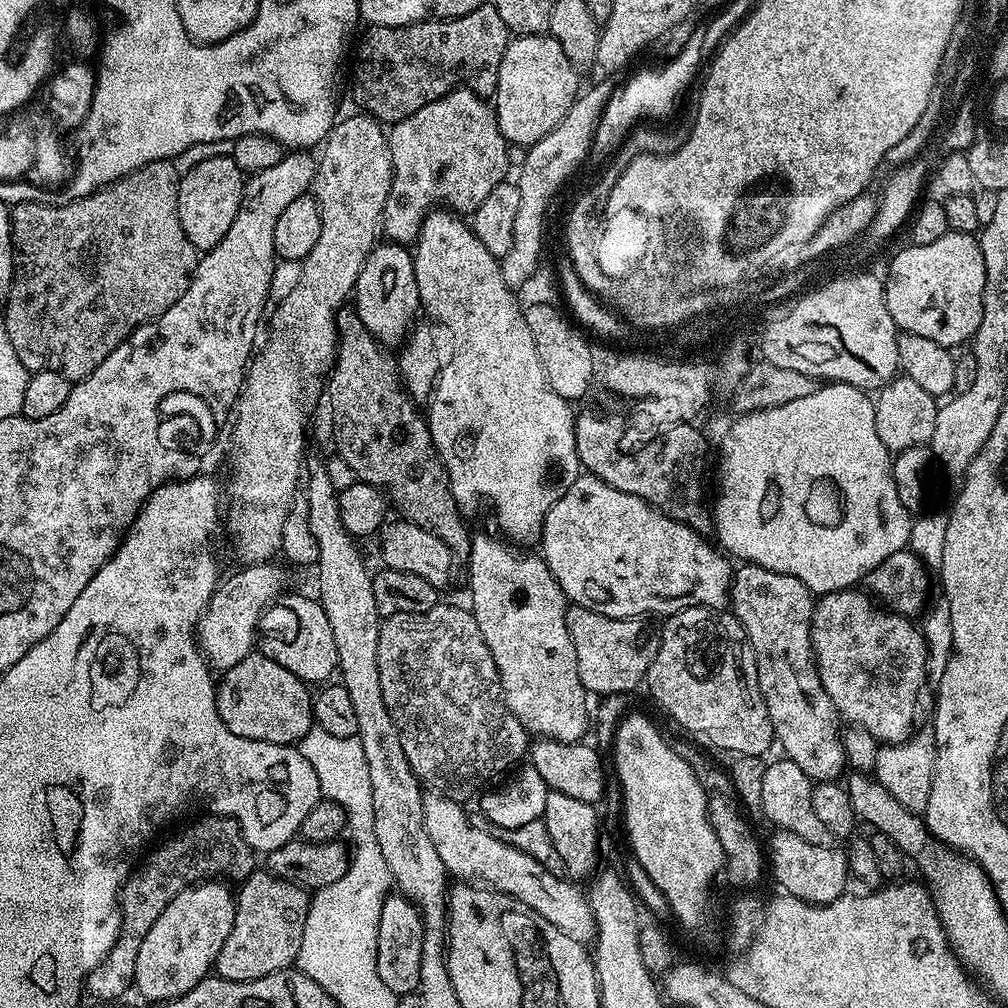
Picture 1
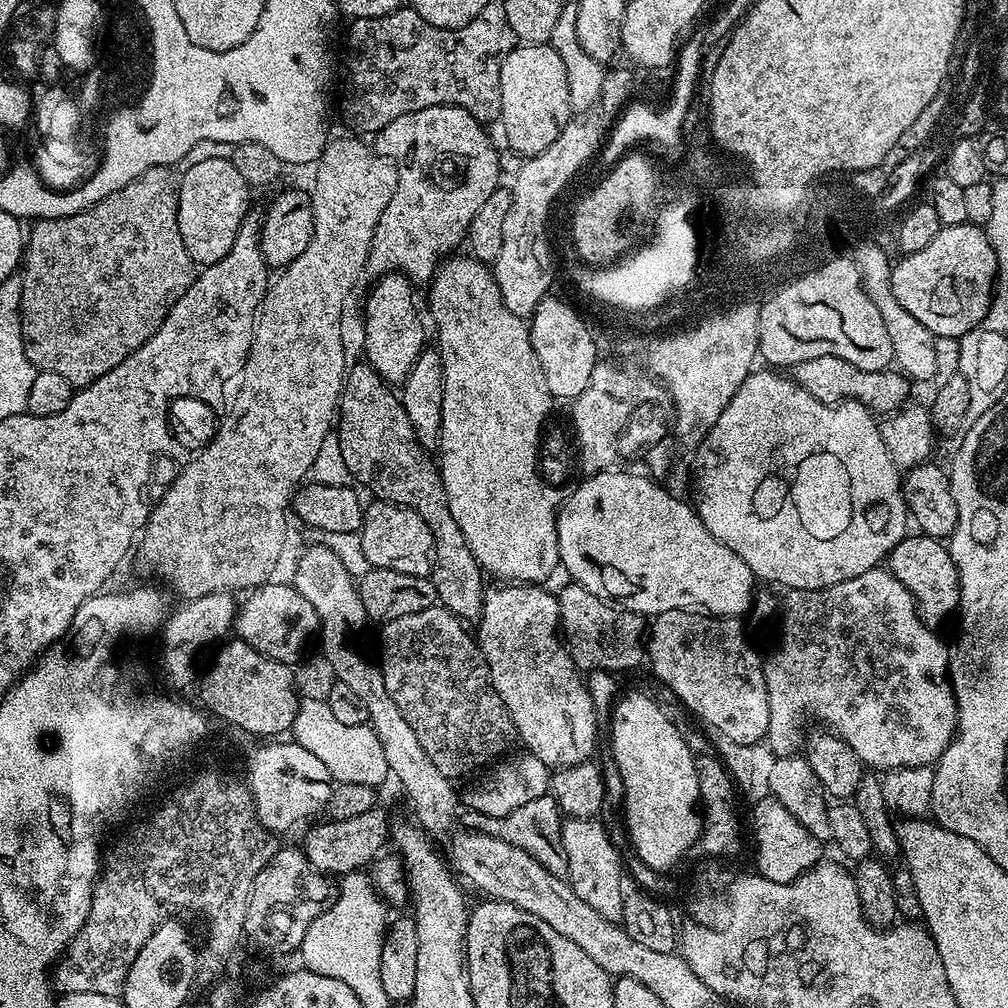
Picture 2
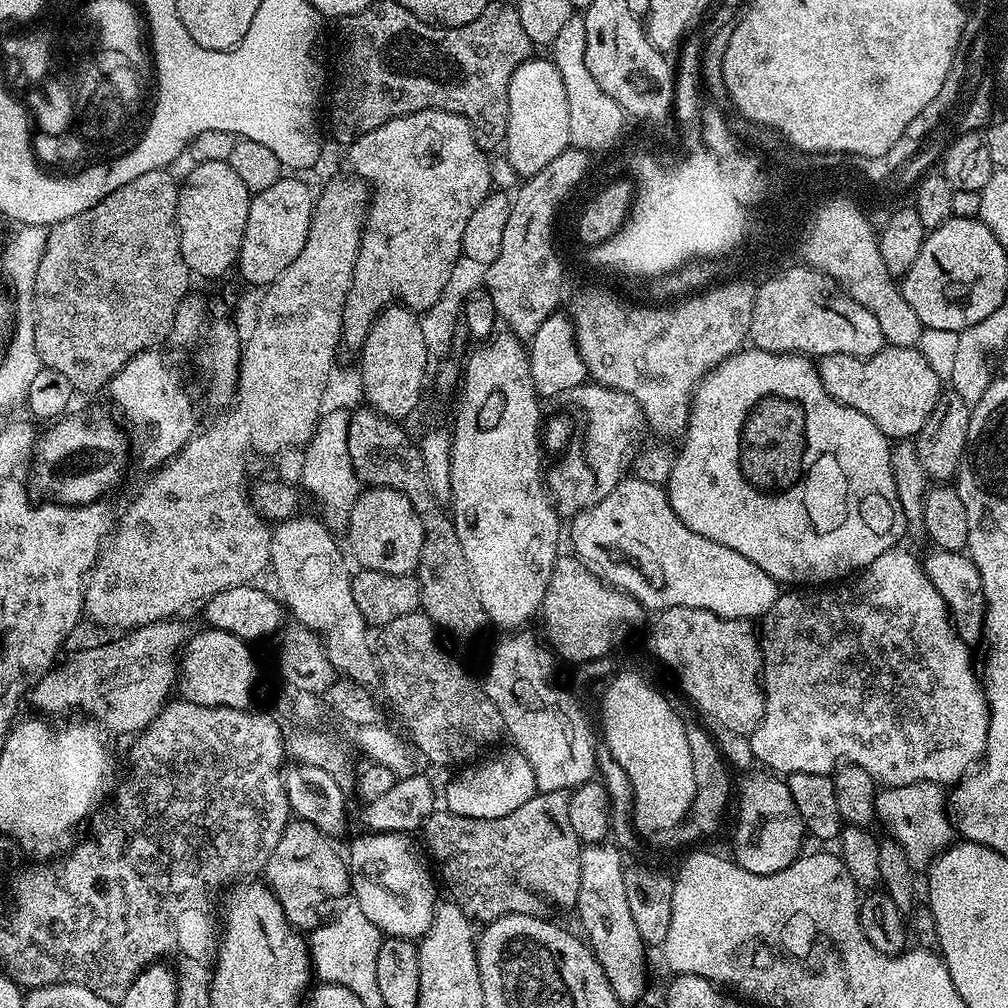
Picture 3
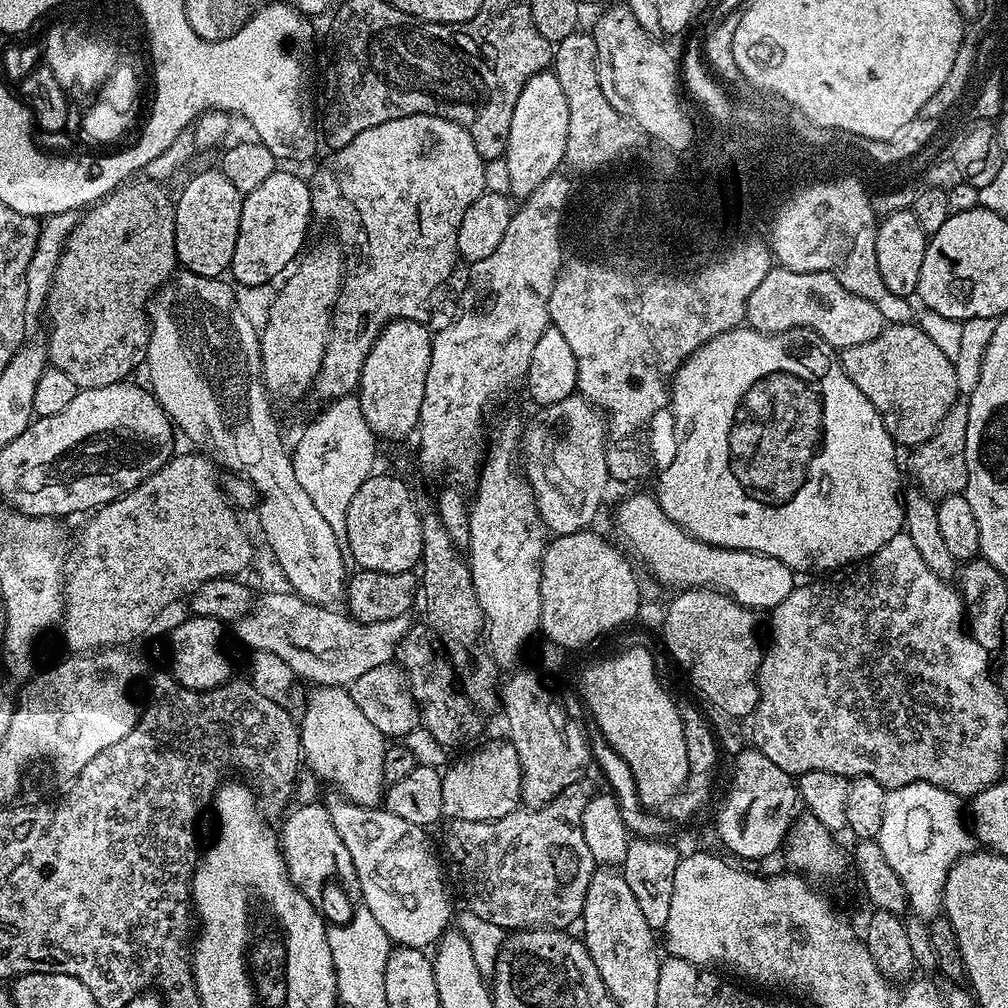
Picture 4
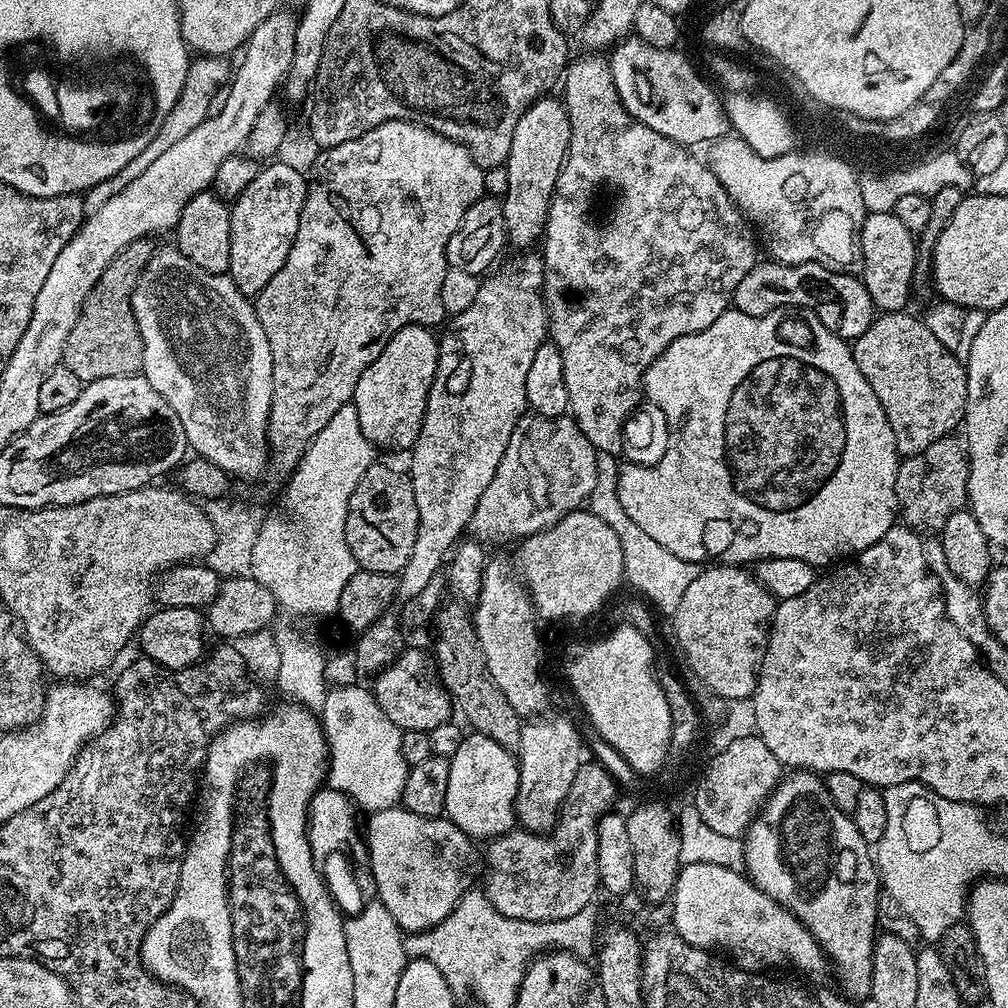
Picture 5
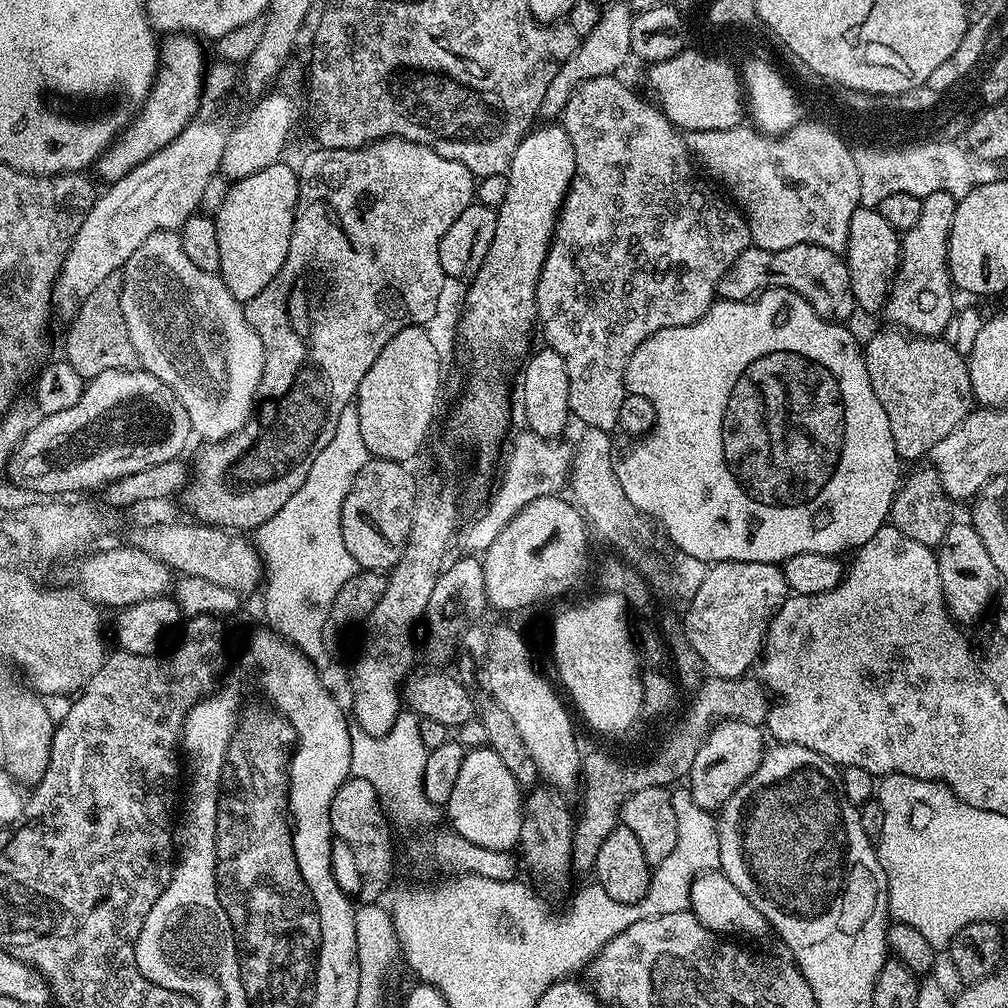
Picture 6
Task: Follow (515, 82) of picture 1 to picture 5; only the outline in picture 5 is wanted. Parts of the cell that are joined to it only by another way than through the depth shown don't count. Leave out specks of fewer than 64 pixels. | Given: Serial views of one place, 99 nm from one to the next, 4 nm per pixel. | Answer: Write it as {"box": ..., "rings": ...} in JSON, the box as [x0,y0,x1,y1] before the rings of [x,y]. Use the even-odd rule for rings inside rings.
{"box":[502,98,570,246],"rings":[[[541,98],[535,100],[526,110],[526,114],[522,114],[522,118],[518,122],[518,130],[514,130],[514,142],[510,146],[510,154],[508,155],[508,177],[510,178],[510,186],[506,190],[506,194],[502,198],[504,205],[504,217],[506,218],[506,230],[508,231],[507,243],[512,244],[528,244],[524,246],[532,246],[532,243],[539,241],[544,234],[544,224],[548,220],[548,207],[552,205],[552,195],[556,192],[556,180],[560,177],[560,172],[564,168],[564,157],[568,154],[568,139],[570,138],[570,118],[566,114],[563,103],[559,99],[548,100],[549,98]]]}

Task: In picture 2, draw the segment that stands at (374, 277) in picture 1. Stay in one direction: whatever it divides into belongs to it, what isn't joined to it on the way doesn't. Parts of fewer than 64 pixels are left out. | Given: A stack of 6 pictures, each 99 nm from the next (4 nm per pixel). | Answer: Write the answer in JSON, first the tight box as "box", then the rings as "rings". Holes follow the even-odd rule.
{"box":[364,272,426,385],"rings":[[[387,272],[385,276],[379,277],[376,284],[368,292],[368,301],[364,304],[364,352],[366,362],[376,371],[389,385],[403,385],[404,379],[410,374],[410,366],[418,358],[418,354],[424,351],[426,341],[424,341],[424,324],[420,321],[420,312],[416,309],[416,304],[412,301],[413,281],[401,272]]]}

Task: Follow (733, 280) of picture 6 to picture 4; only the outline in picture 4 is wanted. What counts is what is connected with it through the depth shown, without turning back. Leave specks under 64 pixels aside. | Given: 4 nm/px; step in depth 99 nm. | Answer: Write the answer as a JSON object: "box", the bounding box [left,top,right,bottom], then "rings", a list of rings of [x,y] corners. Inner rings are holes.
{"box":[747,266,886,350],"rings":[[[773,266],[766,278],[758,282],[754,294],[750,294],[747,327],[769,334],[789,332],[792,328],[808,328],[837,350],[870,342],[870,338],[878,338],[886,326],[878,307],[866,298],[851,293],[841,282],[838,282],[838,286],[841,286],[842,296],[808,296],[808,273]]]}

